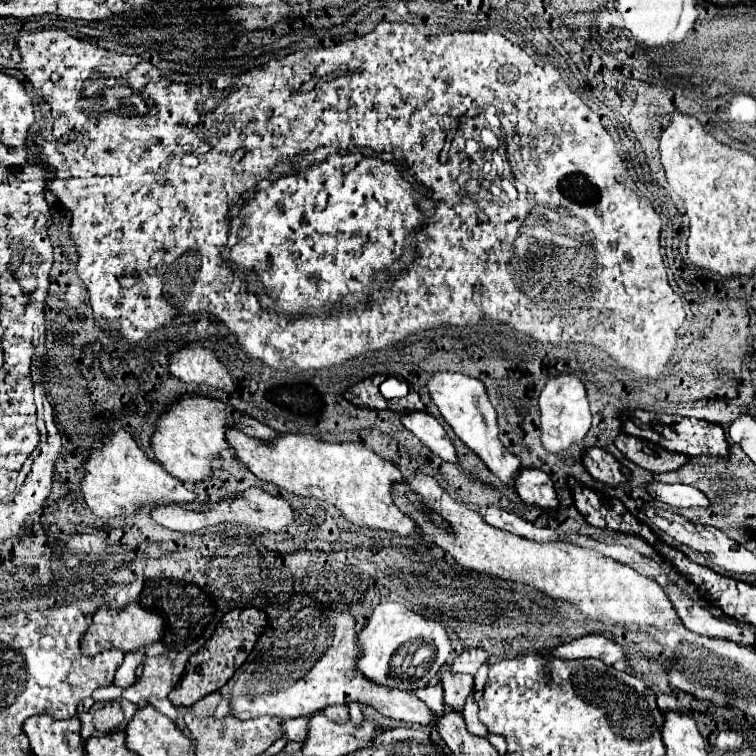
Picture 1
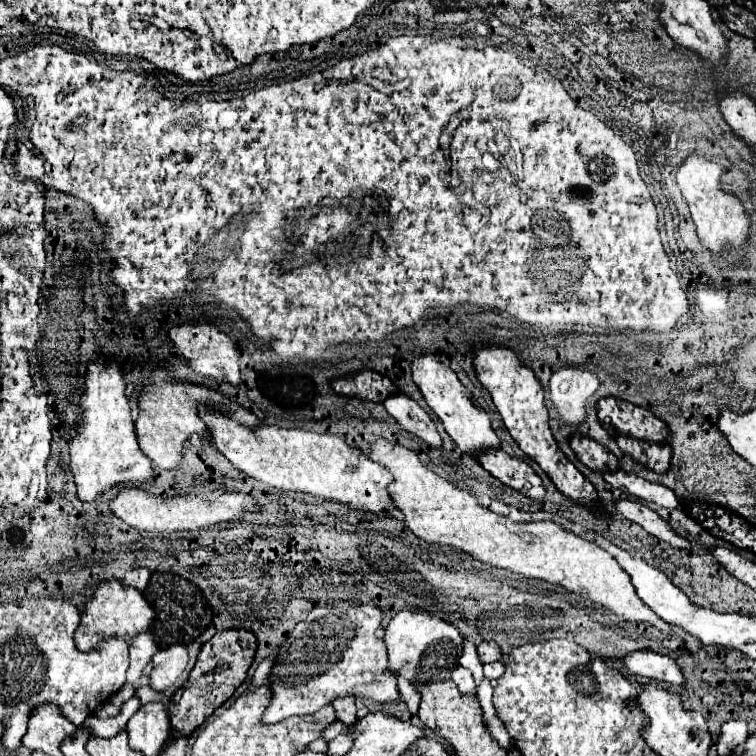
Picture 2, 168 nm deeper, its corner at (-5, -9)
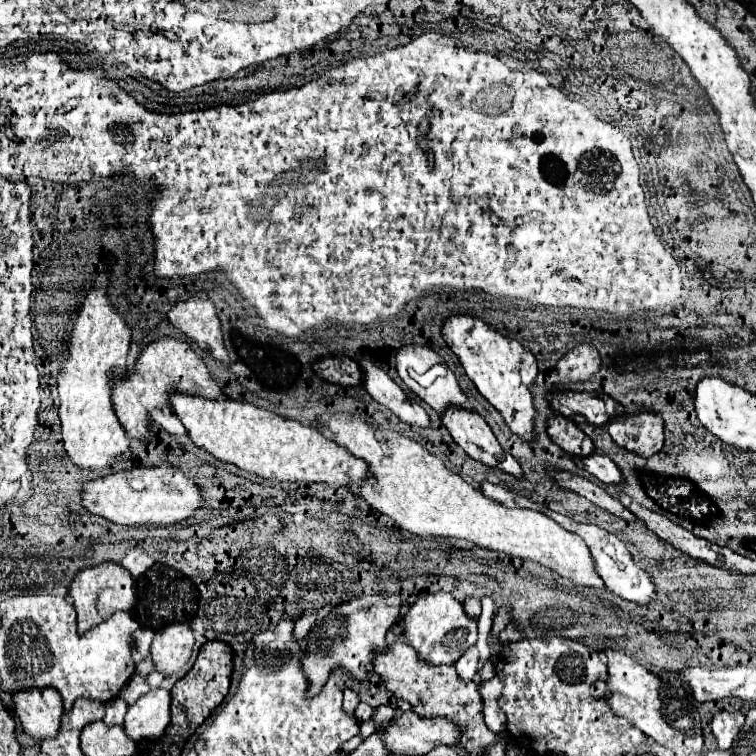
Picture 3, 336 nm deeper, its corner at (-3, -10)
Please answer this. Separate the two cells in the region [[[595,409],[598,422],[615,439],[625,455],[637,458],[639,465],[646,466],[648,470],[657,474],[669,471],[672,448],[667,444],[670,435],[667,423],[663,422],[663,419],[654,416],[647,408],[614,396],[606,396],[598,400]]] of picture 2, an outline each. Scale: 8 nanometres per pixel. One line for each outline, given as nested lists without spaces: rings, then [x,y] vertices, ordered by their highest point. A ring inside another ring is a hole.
[[[606,396],[595,405],[598,422],[614,439],[618,436],[636,438],[638,441],[667,444],[667,423],[657,418],[651,410],[628,400]]]
[[[627,436],[615,437],[615,441],[625,455],[637,458],[639,465],[646,466],[648,470],[657,474],[669,471],[672,448],[668,444],[638,441]]]

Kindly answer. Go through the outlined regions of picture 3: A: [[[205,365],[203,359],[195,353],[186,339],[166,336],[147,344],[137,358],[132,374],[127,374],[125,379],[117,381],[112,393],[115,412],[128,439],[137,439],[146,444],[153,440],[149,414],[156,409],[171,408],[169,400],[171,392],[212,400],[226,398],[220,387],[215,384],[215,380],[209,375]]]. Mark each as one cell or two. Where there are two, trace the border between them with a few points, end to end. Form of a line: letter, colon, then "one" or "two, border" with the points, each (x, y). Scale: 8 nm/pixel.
A: one

